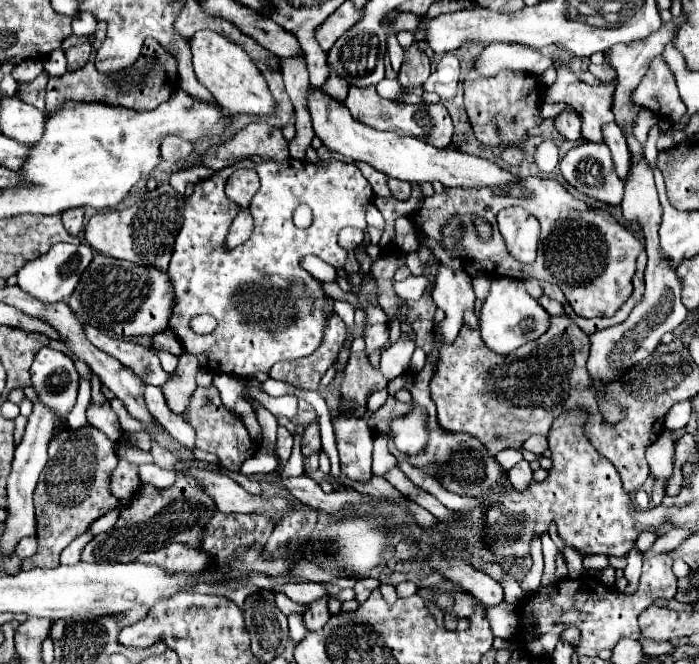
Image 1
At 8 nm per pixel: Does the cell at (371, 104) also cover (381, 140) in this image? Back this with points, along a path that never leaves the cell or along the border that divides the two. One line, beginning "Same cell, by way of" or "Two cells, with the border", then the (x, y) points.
Two cells, with the border (345, 101), (353, 117), (365, 125), (383, 131), (403, 134), (404, 136), (416, 137), (437, 149), (447, 148)

